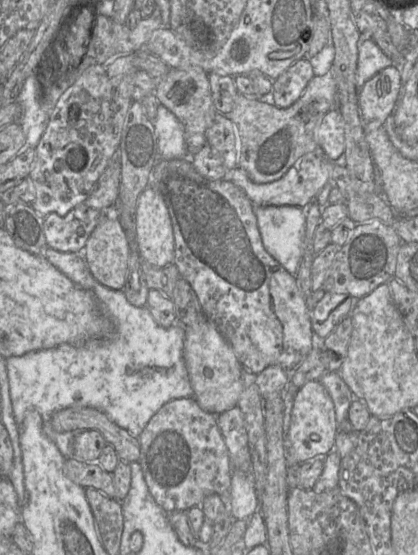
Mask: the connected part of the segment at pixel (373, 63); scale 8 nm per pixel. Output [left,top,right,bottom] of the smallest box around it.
[356,37,393,95]

